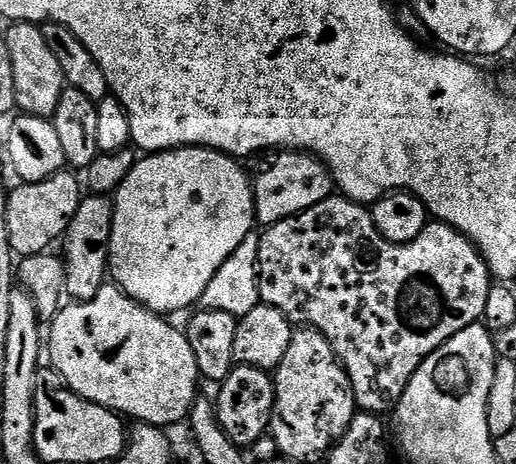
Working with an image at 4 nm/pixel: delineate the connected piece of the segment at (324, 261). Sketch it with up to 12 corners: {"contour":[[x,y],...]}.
{"contour":[[331,193],[260,234],[258,298],[385,416],[481,320],[492,276],[437,221],[390,243]]}

